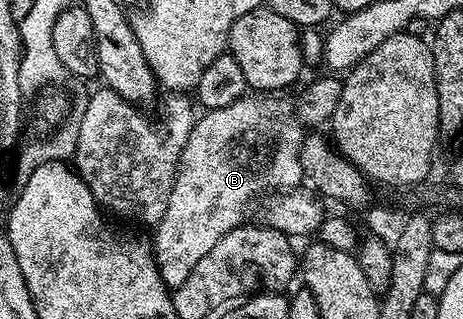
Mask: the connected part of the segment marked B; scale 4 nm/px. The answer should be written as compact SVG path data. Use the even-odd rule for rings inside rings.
M248 93L233 101L233 105L225 105L225 109L204 110L196 118L189 141L185 141L185 149L181 149L173 193L169 193L169 209L165 209L165 217L161 217L154 228L155 260L167 288L179 287L181 281L189 277L193 265L217 245L222 235L234 227L244 226L246 219L243 218L254 199L262 200L272 193L298 188L304 182L299 154L305 131L298 118L279 119L279 98L275 93Z

